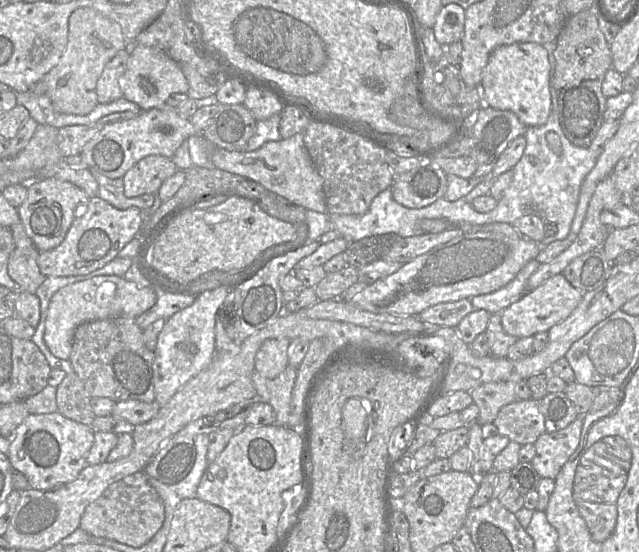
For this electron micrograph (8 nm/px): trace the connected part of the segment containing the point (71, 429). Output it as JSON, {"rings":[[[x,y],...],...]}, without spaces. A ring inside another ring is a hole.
{"rings":[[[61,413],[28,414],[11,438],[11,466],[24,474],[30,488],[51,490],[75,480],[89,464],[87,457],[95,440],[92,426],[71,420]]]}

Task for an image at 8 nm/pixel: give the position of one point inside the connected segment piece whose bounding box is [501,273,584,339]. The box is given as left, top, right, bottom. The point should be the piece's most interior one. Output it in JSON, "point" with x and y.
{"point":[552,302]}

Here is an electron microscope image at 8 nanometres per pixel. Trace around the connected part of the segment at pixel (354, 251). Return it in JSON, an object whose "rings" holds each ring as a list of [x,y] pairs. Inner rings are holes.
{"rings":[[[386,233],[351,241],[344,251],[345,260],[348,265],[359,269],[379,260],[399,239],[401,237],[395,233]]]}

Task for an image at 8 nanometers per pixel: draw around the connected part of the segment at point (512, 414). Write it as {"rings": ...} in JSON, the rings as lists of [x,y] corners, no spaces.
{"rings":[[[534,399],[516,400],[503,406],[494,420],[498,434],[520,445],[534,444],[545,431],[545,417]]]}

